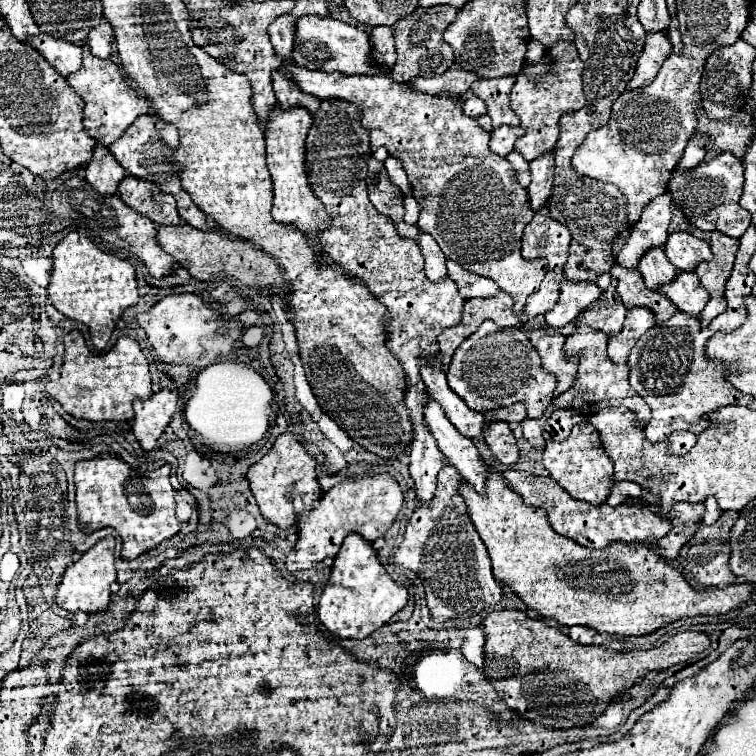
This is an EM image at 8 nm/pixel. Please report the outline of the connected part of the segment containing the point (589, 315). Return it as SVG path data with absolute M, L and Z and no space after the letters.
M611 285L605 291L605 303L601 305L601 299L595 301L587 311L583 311L575 325L577 327L593 327L599 329L607 335L617 335L623 329L623 321L625 321L625 305L621 303L621 299L615 293L615 285Z

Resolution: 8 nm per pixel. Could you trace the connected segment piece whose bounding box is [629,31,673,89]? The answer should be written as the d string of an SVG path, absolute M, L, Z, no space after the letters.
M661 31L661 33L647 33L645 49L643 49L643 55L639 57L639 63L637 63L635 75L633 75L631 83L629 83L629 89L649 85L655 79L657 71L661 69L661 63L671 53L673 53L671 39L667 37L665 31Z

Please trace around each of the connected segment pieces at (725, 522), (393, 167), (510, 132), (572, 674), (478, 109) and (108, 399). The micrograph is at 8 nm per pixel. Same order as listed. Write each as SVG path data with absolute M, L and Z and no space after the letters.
M725 511L715 525L711 525L711 527L701 525L697 529L697 533L693 535L691 543L687 543L681 549L681 557L677 559L677 565L683 567L685 571L689 571L693 575L695 583L699 583L703 587L727 587L727 585L737 581L737 577L729 569L729 555L731 555L729 531L731 531L735 521L737 521L737 513L735 511Z
M387 157L385 169L387 169L391 181L393 181L405 195L409 195L409 193L411 193L411 183L409 183L409 179L407 179L407 173L405 173L401 161L399 161L397 157Z
M503 125L499 129L493 129L491 131L491 151L497 153L497 155L501 155L501 157L507 157L509 151L513 151L515 139L519 139L523 135L525 135L523 127Z
M509 609L489 613L485 617L483 629L487 633L485 675L491 681L493 689L501 695L501 699L507 703L507 707L521 713L523 719L529 719L529 721L539 723L545 729L553 729L553 731L591 725L607 709L607 705L611 701L615 701L625 689L633 687L635 681L641 679L645 673L663 671L671 665L687 663L693 655L703 653L711 645L709 635L695 633L695 631L683 631L683 633L671 637L671 641L667 641L665 647L657 647L657 649L649 649L649 651L617 653L617 651L597 647L597 645L583 647L583 645L573 643L559 629L545 627L543 621L533 621L523 611L509 611Z
M475 95L469 97L469 99L465 99L463 111L465 111L465 115L469 115L469 117L479 117L479 115L485 115L485 113L487 113L485 103L483 103L479 97L475 97Z
M79 331L67 333L63 345L65 357L59 369L61 375L59 381L49 381L49 393L71 417L87 421L129 421L133 417L131 403L151 397L149 361L135 339L121 337L107 355L91 353Z

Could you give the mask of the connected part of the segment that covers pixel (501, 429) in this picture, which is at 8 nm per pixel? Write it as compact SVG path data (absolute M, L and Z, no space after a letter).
M497 419L487 421L483 427L483 437L499 463L513 465L519 461L519 449L515 445L515 437L505 421L497 421Z

